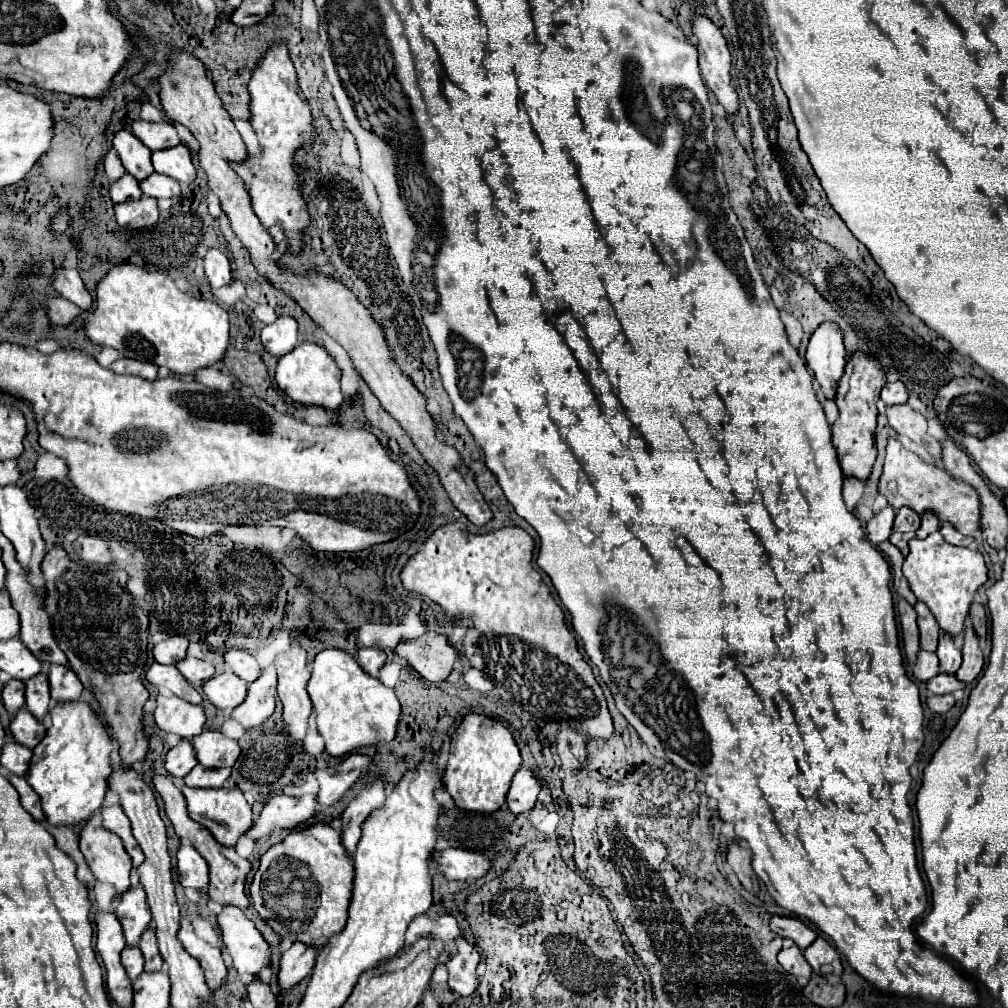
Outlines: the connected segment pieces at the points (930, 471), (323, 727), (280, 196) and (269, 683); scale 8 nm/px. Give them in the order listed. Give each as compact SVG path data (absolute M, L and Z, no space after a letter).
M891 437L887 439L887 457L885 457L885 469L879 481L879 493L887 497L893 509L901 509L907 505L915 509L915 513L919 515L931 511L941 521L949 521L963 535L973 535L973 531L979 527L981 505L979 505L977 491L967 483L953 479L947 471L937 467L935 463L925 463L913 451L905 449L897 439L891 439Z
M361 647L357 651L357 659L343 649L325 649L317 653L307 691L311 695L313 709L317 711L317 727L325 739L325 749L329 755L349 755L359 747L387 743L395 737L401 703L395 695L395 689L385 687L377 679L385 657L385 651L377 647Z
M273 45L269 53L257 65L249 83L251 93L251 125L261 145L261 157L249 157L239 165L233 165L235 173L247 183L253 209L265 227L273 227L277 221L283 223L291 249L301 249L301 231L309 225L307 205L299 193L297 175L293 173L295 151L313 137L313 119L305 95L299 89L295 67L289 59L287 47Z
M263 669L263 675L249 685L247 699L231 711L231 719L243 725L243 729L253 729L273 715L277 703L277 675L275 669Z

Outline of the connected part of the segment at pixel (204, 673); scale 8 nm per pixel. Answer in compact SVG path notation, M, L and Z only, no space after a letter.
M185 657L185 659L179 661L175 667L177 667L177 669L181 671L181 675L183 675L189 683L193 683L193 685L201 685L205 679L213 677L213 673L215 673L215 667L213 667L211 663L205 663L205 661L201 661L201 659L193 659L193 657Z

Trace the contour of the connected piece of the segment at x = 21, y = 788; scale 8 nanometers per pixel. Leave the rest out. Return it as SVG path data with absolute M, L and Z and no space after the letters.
M11 775L9 781L11 781L13 787L19 791L19 795L21 795L21 805L31 813L31 817L35 817L39 823L43 823L43 821L45 821L45 815L43 815L43 809L41 809L39 795L31 789L31 785L25 781L25 777Z

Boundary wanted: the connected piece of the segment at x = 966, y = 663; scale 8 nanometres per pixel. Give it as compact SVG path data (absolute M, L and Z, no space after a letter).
M965 629L965 645L963 645L963 663L955 673L963 683L971 683L983 669L983 651L979 649L979 641L973 629Z

